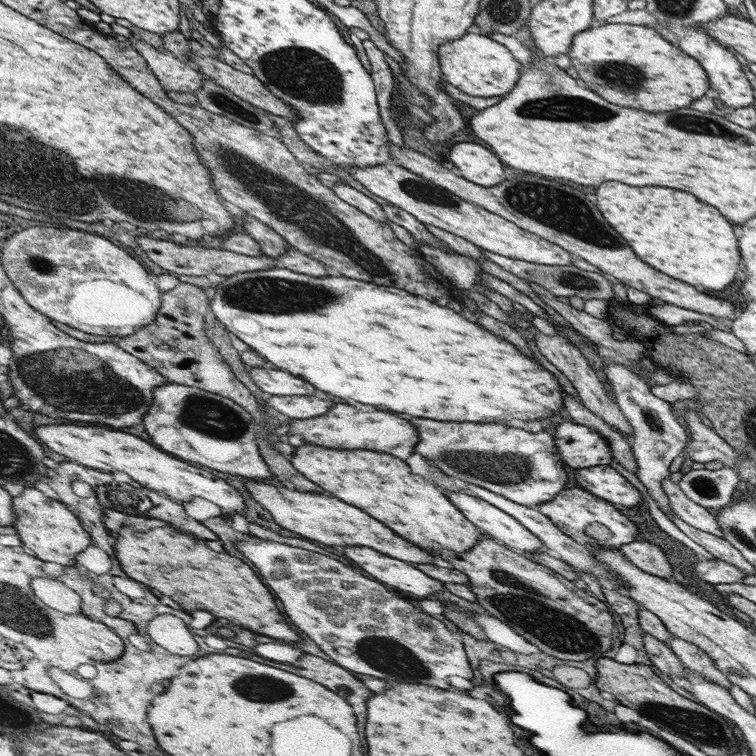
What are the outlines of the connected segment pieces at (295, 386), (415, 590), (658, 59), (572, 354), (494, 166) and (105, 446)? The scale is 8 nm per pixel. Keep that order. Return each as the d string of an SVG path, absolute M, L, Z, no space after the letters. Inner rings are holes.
M248 367L252 380L256 386L274 396L312 396L316 394L316 388L308 382L304 382L298 376L292 376L284 370L272 370L272 368Z
M343 546L342 554L358 564L359 571L387 587L400 588L400 595L426 598L434 592L442 592L444 582L426 576L413 564L389 557L367 546Z
M604 23L602 26L587 28L574 36L568 54L584 84L598 96L618 106L646 112L670 112L688 108L696 98L711 94L707 72L701 68L700 63L684 54L680 48L666 42L658 32L646 28L646 23L643 26ZM614 74L618 74L620 88L616 88ZM632 74L636 78L626 86L624 78L620 76ZM616 90L620 90L624 96L616 96Z
M539 331L534 334L534 338L536 338L536 344L538 344L540 352L542 352L542 354L544 354L544 356L546 356L546 358L548 358L548 360L550 360L550 362L552 362L552 364L554 364L554 366L556 366L556 368L558 368L558 370L560 370L560 372L570 380L570 382L572 382L578 396L583 402L583 405L598 417L602 418L614 429L629 434L629 436L632 437L633 430L631 424L622 414L617 403L608 397L604 385L602 385L592 367L588 365L588 361L582 353L580 353L580 350L568 342L568 339L559 333L555 336L546 336L546 334L542 334L542 332Z
M478 143L454 144L448 158L460 170L461 176L474 184L491 187L504 180L504 164L492 151Z
M74 424L38 426L34 430L34 434L36 434L36 438L40 438L40 442L44 442L44 446L70 458L70 461L74 463L90 466L98 471L126 472L136 482L140 482L148 488L154 488L154 490L162 490L176 502L186 502L186 500L192 500L192 496L200 496L200 498L206 498L206 500L218 504L224 510L222 514L242 514L247 507L244 498L236 488L222 478L218 478L206 470L194 468L188 462L178 460L178 458L154 448L152 444L148 444L132 434L118 432L118 430L106 430L106 428L98 428L98 426L74 426Z

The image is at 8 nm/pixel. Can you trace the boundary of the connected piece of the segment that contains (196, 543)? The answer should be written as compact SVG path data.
M122 526L122 530L114 533L115 537L115 558L122 562L122 570L128 577L146 584L151 588L160 590L162 594L169 596L182 606L183 610L206 610L212 612L218 618L226 618L251 634L266 635L275 640L296 644L300 640L300 635L290 627L290 622L280 613L272 594L268 588L262 584L262 580L256 576L256 572L244 564L242 560L224 554L224 552L214 552L206 546L206 540L196 540L186 534L176 532L172 526L156 526L152 532L134 532L128 526Z

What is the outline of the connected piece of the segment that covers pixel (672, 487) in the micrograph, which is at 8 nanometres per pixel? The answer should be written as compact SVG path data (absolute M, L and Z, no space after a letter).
M670 476L662 481L664 492L667 494L673 512L682 518L682 520L698 530L710 532L714 536L724 537L724 533L717 518L714 517L707 508L696 504L690 500L684 491L674 482L671 482Z

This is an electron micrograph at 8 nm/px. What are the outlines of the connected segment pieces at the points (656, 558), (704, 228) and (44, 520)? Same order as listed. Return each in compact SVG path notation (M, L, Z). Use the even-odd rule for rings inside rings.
M634 540L622 545L619 551L634 566L640 567L644 572L674 581L670 562L658 545L654 545L646 540Z
M622 182L600 184L596 196L606 222L648 266L703 290L722 290L734 280L742 258L732 224L696 196L662 186L632 188Z
M25 487L20 496L14 498L14 511L16 520L11 526L17 530L22 546L43 562L57 562L64 567L73 565L76 554L92 544L91 535L82 527L82 520L66 505L51 500L35 487Z

